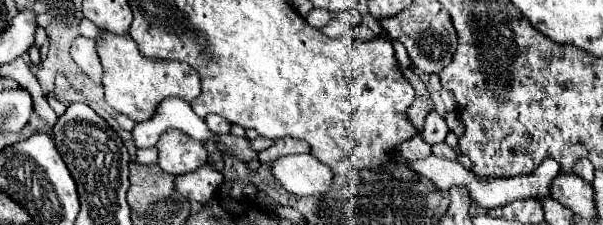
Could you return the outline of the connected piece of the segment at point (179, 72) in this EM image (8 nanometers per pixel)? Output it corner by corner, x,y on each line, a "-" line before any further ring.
101,29
99,37
95,39
95,45
97,45
97,55
101,59
101,65
103,65
105,101
117,113
131,117
135,123
149,119
157,103
165,97
179,97
191,103
201,93
201,81
195,69
177,61
153,61
149,57
141,57
133,37
129,35
105,33
105,29

